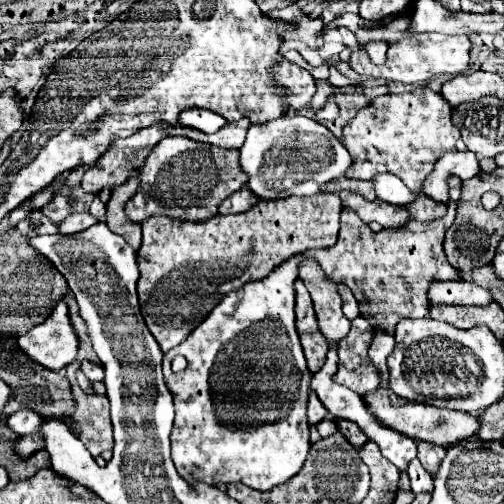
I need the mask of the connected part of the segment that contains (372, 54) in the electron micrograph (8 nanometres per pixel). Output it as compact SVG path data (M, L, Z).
M368 41L368 45L364 45L364 51L368 53L372 63L384 63L384 57L388 51L388 41Z

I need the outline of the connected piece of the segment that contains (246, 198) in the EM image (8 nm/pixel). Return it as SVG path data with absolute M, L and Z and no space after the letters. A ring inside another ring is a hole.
M242 187L238 189L236 193L232 193L228 199L224 199L218 207L218 211L222 215L228 215L228 213L244 213L248 211L252 205L256 203L256 197L252 197L252 193L248 193L248 187Z

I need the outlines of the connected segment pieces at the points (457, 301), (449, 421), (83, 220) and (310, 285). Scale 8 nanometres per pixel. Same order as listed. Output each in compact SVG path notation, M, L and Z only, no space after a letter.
M436 281L428 289L428 305L488 305L492 295L472 283L464 281Z
M376 389L372 393L364 395L364 401L368 403L370 411L376 415L376 419L384 425L390 425L392 429L410 435L412 439L420 441L430 441L430 443L440 443L440 445L450 445L458 443L462 439L468 439L480 431L480 417L464 413L464 411L450 411L450 409L440 409L434 405L422 405L414 403L402 397L396 397L392 389Z
M70 213L66 219L62 219L60 223L56 223L58 233L62 235L70 235L70 233L78 233L88 229L90 225L94 225L98 219L92 217L90 213Z
M302 261L300 263L300 279L304 281L318 319L320 333L324 333L330 345L338 343L348 335L350 319L342 313L342 299L338 295L336 283L326 279L324 271L316 261Z

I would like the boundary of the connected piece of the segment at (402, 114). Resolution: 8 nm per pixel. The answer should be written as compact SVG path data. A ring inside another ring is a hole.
M426 87L404 95L382 95L376 97L368 107L360 109L356 117L344 127L344 147L350 151L354 163L348 169L346 178L372 180L378 173L392 173L404 181L404 185L416 193L416 199L408 205L408 217L420 223L430 223L446 215L446 203L424 197L422 185L432 173L434 163L446 153L456 151L460 131L450 123L452 107L440 93Z

